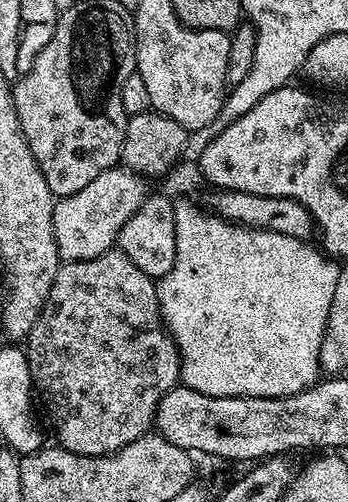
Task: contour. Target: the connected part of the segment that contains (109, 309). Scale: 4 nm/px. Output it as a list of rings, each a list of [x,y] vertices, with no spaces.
[[[115,247],[88,261],[68,261],[60,264],[57,279],[53,279],[53,287],[49,287],[49,295],[45,299],[41,315],[37,323],[33,323],[31,334],[25,338],[25,352],[34,392],[41,402],[41,409],[47,412],[47,417],[51,420],[52,427],[55,428],[55,437],[59,440],[56,442],[62,448],[82,457],[104,457],[110,453],[116,453],[121,447],[133,443],[133,439],[149,432],[155,424],[157,403],[161,403],[161,399],[172,387],[180,384],[179,349],[175,345],[175,340],[163,328],[163,317],[159,314],[159,300],[155,294],[155,287],[156,282],[153,278],[145,275],[141,267],[131,262],[129,255],[119,252]]]

